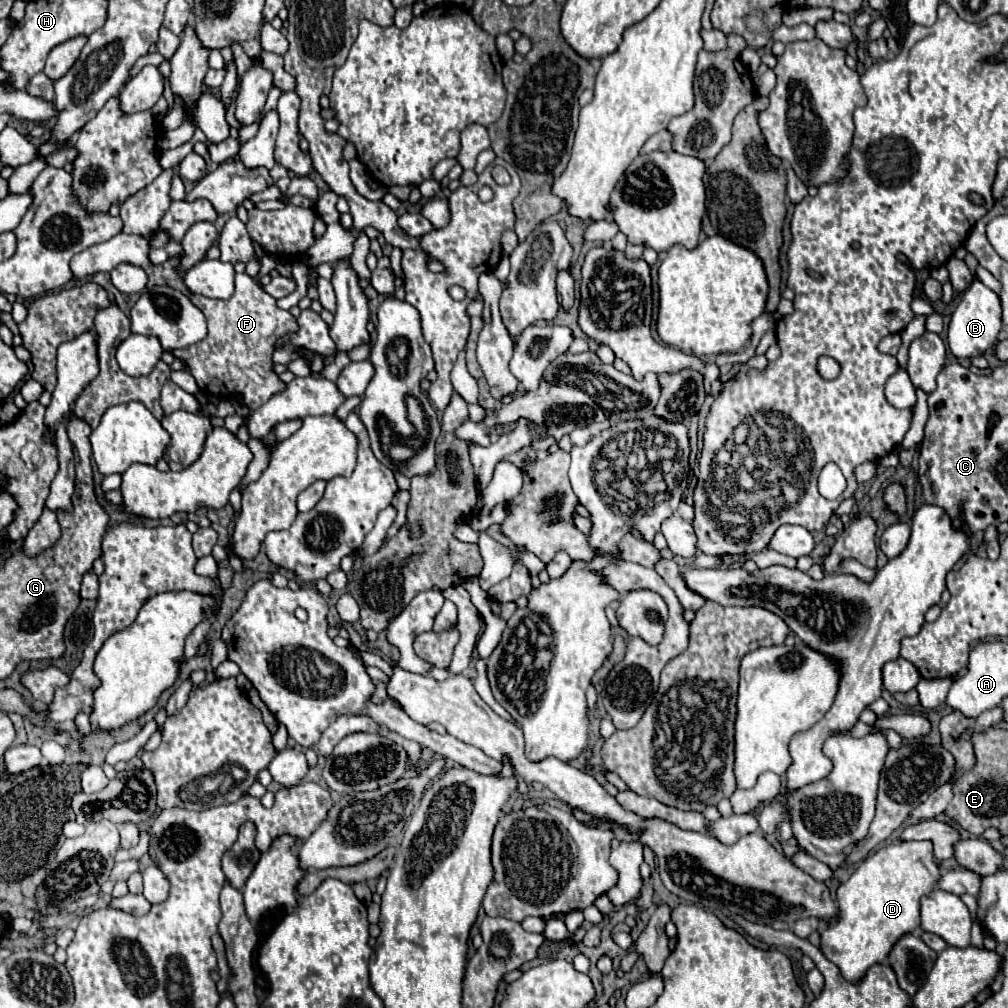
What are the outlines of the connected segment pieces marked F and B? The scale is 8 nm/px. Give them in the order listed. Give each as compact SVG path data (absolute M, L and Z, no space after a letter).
M236 274L236 290L228 300L212 300L200 294L190 294L190 302L200 308L208 320L208 336L188 348L170 350L170 354L184 362L198 388L208 396L222 396L224 400L238 400L250 410L266 404L274 394L286 390L286 384L274 372L272 354L276 340L298 332L298 322L288 310L280 310L276 300L262 290L258 280L248 274Z
M974 274L974 282L964 292L956 312L950 318L948 326L948 346L956 358L972 358L984 354L984 350L992 348L996 344L998 332L1002 328L1002 304L1000 296L986 288L980 278Z

